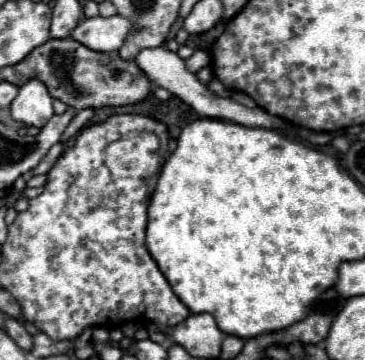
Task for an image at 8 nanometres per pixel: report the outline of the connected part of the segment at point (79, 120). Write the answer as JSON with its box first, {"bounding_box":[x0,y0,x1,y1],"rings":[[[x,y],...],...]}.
{"bounding_box":[64,108,94,140],"rings":[[[88,108],[88,110],[82,110],[82,112],[78,112],[74,118],[72,118],[72,122],[70,122],[70,126],[66,128],[66,132],[64,132],[64,140],[70,140],[70,138],[74,138],[82,128],[84,128],[84,124],[92,118],[92,114],[94,114],[94,110],[92,108]]]}

